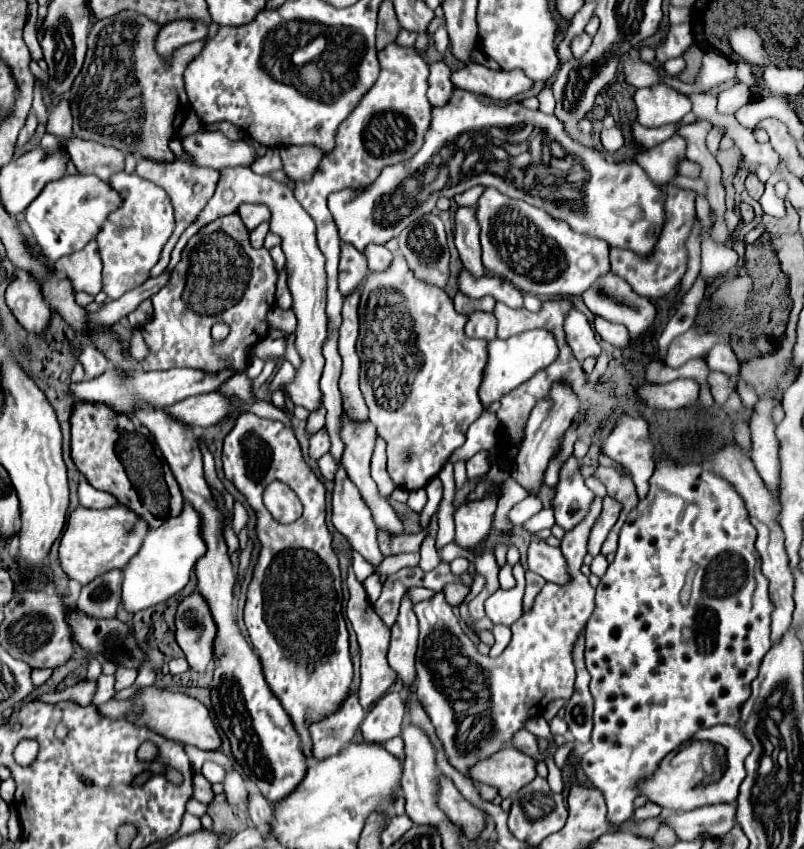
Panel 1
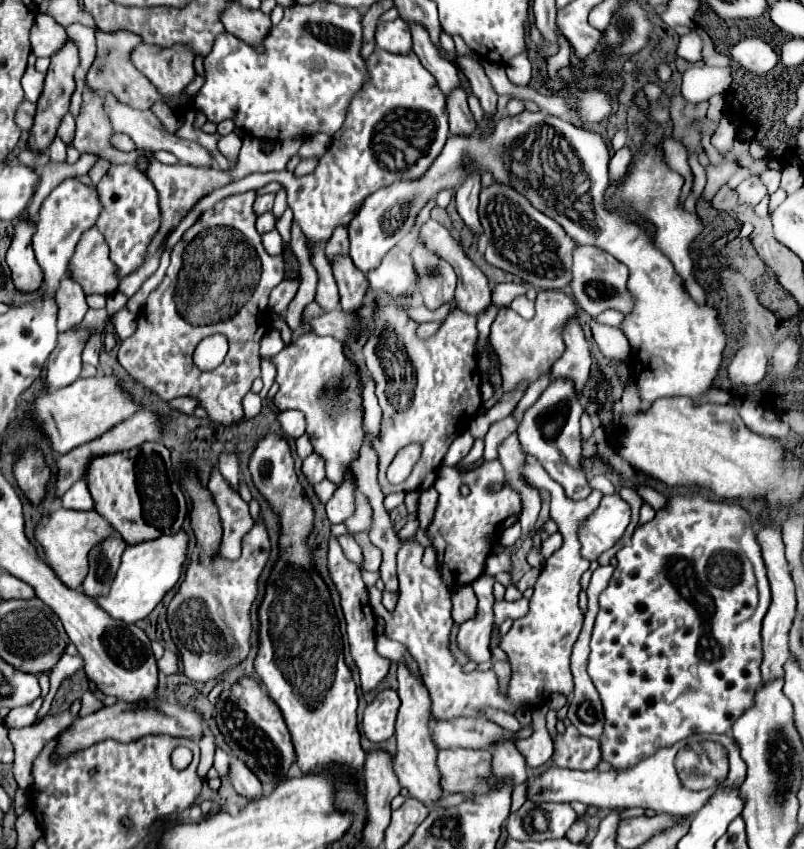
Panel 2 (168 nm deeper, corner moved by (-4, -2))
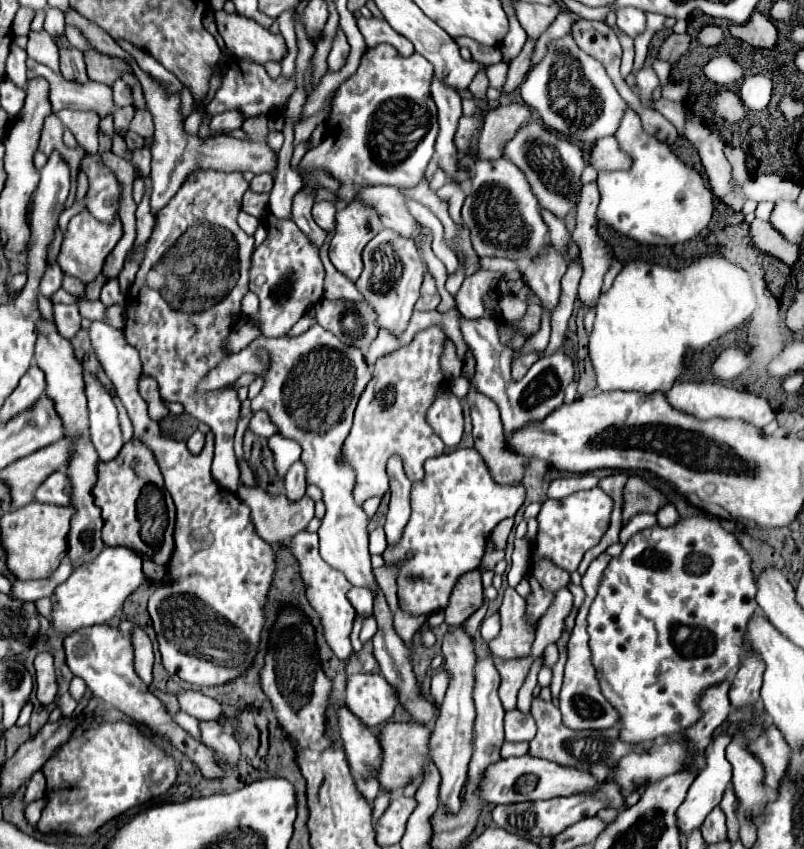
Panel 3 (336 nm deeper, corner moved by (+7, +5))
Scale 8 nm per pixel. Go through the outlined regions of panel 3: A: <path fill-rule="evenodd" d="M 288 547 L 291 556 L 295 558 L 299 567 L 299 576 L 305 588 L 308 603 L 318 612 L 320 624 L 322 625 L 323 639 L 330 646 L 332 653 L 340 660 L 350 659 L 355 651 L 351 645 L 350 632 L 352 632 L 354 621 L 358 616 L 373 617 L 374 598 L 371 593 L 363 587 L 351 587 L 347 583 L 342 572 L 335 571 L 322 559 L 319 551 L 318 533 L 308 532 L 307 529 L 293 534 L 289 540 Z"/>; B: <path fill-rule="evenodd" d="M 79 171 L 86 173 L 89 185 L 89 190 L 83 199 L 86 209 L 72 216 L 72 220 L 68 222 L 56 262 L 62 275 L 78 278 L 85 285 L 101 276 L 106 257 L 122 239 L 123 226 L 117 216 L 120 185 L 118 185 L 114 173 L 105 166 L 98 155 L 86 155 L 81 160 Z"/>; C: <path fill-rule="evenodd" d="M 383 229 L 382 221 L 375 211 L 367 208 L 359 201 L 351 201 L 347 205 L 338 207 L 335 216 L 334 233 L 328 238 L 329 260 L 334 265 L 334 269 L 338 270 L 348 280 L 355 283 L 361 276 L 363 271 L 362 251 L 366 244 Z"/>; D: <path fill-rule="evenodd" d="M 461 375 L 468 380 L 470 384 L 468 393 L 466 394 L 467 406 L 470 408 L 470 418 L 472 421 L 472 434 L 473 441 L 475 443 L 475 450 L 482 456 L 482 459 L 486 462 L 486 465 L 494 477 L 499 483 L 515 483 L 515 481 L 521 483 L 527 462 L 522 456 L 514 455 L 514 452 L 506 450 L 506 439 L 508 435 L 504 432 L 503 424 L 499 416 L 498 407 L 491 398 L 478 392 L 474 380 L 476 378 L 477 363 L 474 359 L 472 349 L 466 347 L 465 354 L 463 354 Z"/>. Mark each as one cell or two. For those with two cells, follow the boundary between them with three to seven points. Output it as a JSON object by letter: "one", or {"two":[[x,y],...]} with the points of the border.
{"A":{"two":[[351,587],[345,596],[356,615]]},"B":{"two":[[86,209],[91,215],[105,222],[110,222],[116,215]]},"C":"one","D":"one"}

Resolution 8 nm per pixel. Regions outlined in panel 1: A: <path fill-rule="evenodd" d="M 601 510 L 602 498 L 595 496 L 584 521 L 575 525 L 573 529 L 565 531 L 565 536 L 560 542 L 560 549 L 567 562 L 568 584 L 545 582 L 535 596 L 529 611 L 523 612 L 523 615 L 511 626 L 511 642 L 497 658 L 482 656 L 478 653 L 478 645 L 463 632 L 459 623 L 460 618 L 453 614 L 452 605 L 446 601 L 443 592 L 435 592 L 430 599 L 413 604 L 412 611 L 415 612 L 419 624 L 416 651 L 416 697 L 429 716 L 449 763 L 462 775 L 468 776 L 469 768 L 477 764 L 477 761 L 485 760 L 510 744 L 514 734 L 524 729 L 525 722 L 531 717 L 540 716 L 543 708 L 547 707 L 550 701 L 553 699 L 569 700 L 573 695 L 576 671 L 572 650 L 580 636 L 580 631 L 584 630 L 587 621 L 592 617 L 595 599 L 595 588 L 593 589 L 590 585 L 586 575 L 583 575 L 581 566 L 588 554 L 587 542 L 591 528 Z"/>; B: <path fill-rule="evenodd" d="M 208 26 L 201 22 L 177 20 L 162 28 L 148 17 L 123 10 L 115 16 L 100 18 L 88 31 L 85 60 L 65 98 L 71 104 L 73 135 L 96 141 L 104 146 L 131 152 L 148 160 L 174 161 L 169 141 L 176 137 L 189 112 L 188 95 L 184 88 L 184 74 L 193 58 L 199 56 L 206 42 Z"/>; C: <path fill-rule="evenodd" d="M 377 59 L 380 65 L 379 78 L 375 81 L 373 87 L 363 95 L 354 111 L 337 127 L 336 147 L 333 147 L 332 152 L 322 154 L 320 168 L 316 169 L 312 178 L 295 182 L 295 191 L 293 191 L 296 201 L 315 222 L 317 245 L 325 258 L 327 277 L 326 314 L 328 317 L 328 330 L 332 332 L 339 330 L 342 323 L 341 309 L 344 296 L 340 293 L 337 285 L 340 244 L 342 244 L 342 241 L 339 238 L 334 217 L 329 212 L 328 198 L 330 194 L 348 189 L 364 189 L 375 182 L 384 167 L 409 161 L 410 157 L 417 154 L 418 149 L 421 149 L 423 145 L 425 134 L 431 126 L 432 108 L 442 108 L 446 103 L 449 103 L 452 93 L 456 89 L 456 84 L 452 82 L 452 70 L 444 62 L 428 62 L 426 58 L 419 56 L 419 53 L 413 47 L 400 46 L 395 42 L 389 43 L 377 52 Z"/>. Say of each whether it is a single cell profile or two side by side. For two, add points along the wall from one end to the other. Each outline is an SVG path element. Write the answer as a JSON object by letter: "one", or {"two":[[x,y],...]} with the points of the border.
{"A":"one","B":{"two":[[160,28],[153,41],[153,48],[166,62],[184,44],[205,39]]},"C":{"two":[[428,62],[427,68],[429,73],[426,96],[428,103],[432,107]]}}

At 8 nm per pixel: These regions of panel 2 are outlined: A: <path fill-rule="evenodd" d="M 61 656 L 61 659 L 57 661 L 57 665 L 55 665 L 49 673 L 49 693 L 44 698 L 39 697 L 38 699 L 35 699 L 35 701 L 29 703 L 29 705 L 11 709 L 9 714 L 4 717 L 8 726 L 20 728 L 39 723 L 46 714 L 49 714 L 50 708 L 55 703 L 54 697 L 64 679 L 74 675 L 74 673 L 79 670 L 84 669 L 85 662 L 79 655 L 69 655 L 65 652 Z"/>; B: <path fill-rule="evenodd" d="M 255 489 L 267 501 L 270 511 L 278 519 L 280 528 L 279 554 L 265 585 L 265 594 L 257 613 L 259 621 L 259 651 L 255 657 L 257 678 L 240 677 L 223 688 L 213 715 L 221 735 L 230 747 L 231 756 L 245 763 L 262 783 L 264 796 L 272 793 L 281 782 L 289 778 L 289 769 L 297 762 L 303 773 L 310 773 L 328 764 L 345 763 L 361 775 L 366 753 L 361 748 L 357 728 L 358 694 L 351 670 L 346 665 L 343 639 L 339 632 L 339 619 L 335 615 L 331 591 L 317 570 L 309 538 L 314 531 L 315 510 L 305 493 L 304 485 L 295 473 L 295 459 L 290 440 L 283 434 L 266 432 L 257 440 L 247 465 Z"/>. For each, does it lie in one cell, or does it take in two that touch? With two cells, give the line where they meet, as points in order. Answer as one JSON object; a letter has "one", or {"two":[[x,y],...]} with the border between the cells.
{"A":{"two":[[43,698],[34,719],[35,722]]},"B":{"two":[[256,678],[261,681],[268,695],[282,714],[290,734],[296,759]]}}

